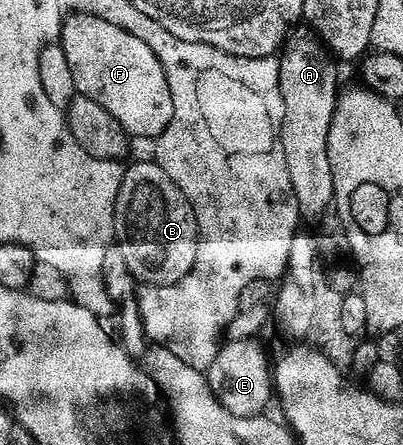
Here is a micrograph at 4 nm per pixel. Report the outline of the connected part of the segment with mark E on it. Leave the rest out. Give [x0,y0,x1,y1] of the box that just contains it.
[207,339,275,418]

